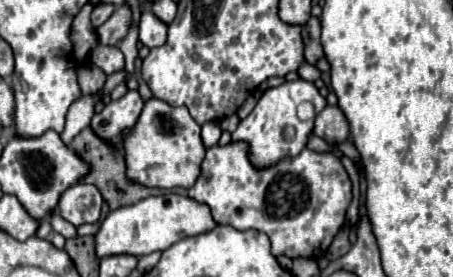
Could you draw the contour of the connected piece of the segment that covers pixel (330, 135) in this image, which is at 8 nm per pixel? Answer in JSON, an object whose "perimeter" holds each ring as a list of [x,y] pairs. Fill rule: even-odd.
{"perimeter":[[[326,106],[314,120],[314,134],[324,138],[328,144],[348,140],[350,128],[342,110],[338,106]]]}

